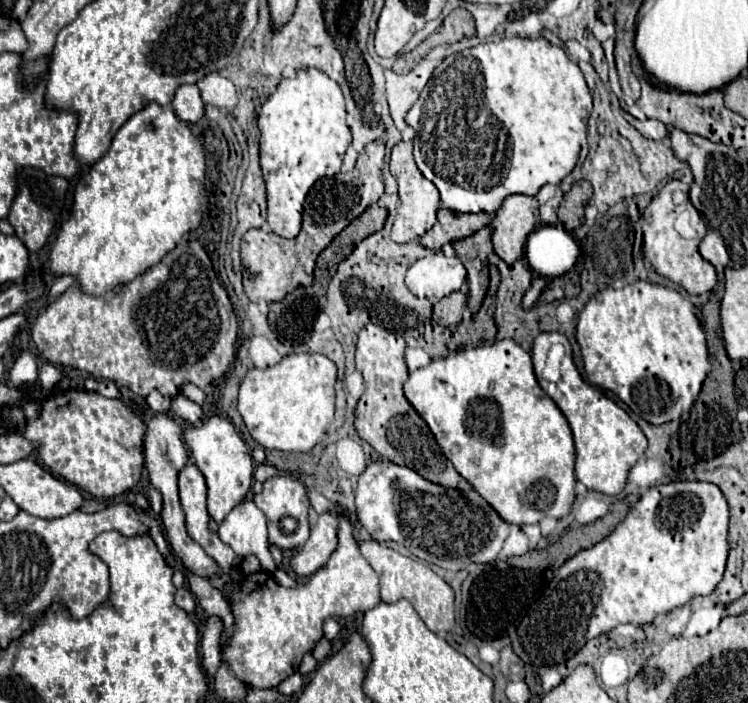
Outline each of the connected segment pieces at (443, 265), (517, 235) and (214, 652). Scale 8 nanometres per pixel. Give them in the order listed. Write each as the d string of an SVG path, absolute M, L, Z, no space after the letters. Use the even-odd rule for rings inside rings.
M442 252L416 260L408 274L406 286L418 298L440 300L456 290L462 288L466 282L466 268L464 264L452 256L444 256Z
M508 196L492 220L494 252L512 264L524 254L524 242L538 224L538 200L534 196Z
M210 616L206 622L206 630L202 634L202 666L210 676L214 676L216 668L222 664L220 634L222 634L222 620L218 616Z

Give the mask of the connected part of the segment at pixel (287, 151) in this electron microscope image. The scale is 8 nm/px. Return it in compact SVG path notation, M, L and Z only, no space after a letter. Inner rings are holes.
M300 68L296 78L282 78L276 92L268 96L258 114L260 136L260 166L268 190L268 224L274 234L284 238L296 238L302 224L302 204L312 184L322 176L340 172L344 152L352 140L346 126L346 104L340 86L316 68Z

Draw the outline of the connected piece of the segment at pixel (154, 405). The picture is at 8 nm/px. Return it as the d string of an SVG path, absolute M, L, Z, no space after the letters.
M156 388L146 396L146 404L154 410L154 412L168 412L170 404L166 402L166 396L162 396Z

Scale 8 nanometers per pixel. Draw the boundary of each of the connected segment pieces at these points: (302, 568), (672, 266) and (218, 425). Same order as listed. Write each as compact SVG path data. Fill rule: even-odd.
M324 512L318 516L318 522L310 530L310 538L296 548L290 558L290 568L296 576L310 576L322 568L330 554L336 550L336 516Z
M672 180L646 206L646 210L642 214L642 252L644 252L644 258L650 260L650 264L654 266L654 270L660 276L680 284L688 294L704 294L704 292L710 292L714 288L714 284L716 284L716 270L698 252L698 244L700 244L702 236L706 234L706 224L698 216L698 210L690 204L688 190L690 190L690 186L686 182ZM684 210L688 210L692 214L692 224L698 230L698 238L690 238L688 240L688 238L682 238L676 232L674 222L676 222L678 214L684 212Z
M212 416L196 428L186 428L184 440L190 450L190 456L194 458L196 466L202 470L202 474L206 478L210 518L216 520L218 524L222 524L222 520L230 514L230 510L234 506L238 506L250 492L252 456L248 452L248 446L240 438L240 434L234 430L234 426L220 416Z

